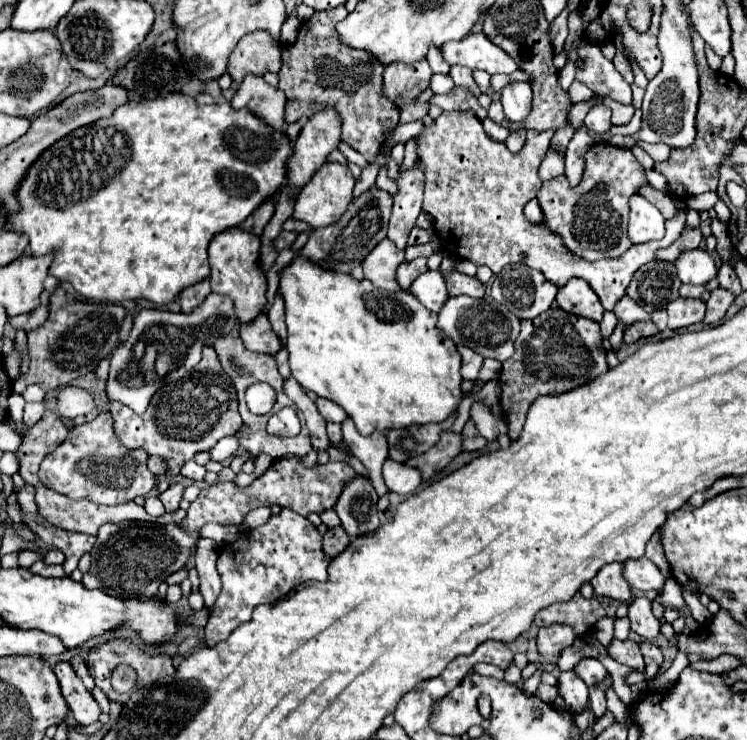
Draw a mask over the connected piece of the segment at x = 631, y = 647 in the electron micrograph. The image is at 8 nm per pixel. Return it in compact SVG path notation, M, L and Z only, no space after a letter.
M614 639L608 647L608 653L618 663L632 667L632 671L644 671L644 659L640 655L640 649L638 649L636 641L618 641L618 639Z

